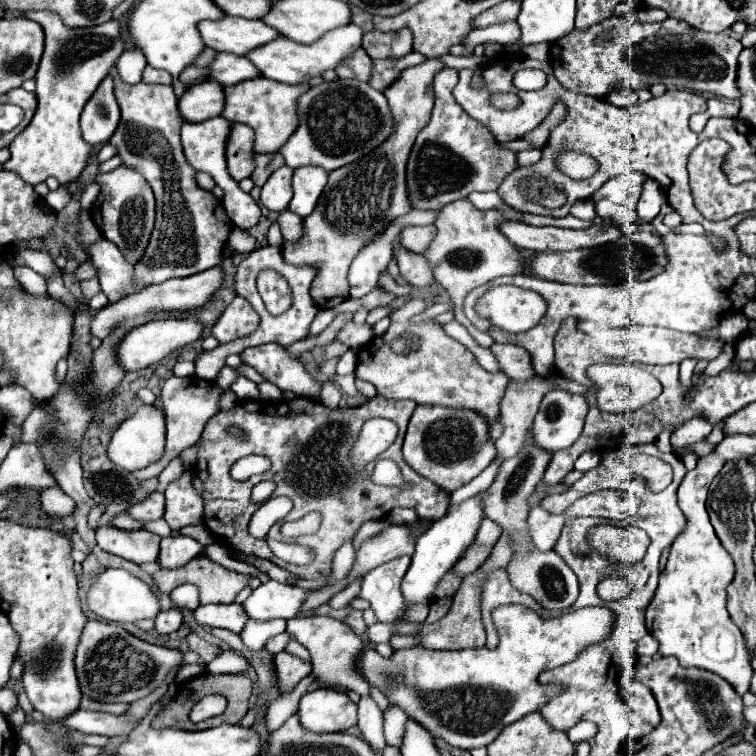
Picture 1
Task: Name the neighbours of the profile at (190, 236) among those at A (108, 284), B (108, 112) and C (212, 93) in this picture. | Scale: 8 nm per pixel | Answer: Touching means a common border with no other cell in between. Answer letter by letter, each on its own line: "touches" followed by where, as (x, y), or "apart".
A: touches (136, 279)
B: touches (118, 106)
C: touches (179, 111)

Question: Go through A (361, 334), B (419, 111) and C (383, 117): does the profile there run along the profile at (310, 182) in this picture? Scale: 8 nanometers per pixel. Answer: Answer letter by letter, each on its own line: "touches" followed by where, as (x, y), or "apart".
A: apart
B: touches (319, 196)
C: touches (314, 166)

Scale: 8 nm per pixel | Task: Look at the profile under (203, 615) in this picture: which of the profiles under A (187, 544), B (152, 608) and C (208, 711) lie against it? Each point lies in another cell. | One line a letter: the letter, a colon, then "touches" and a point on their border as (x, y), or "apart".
A: apart
B: apart
C: apart

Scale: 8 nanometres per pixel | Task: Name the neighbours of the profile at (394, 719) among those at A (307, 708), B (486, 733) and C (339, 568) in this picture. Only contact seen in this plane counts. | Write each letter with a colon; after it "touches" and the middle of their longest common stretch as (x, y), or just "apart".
A: apart
B: touches (400, 708)
C: apart

